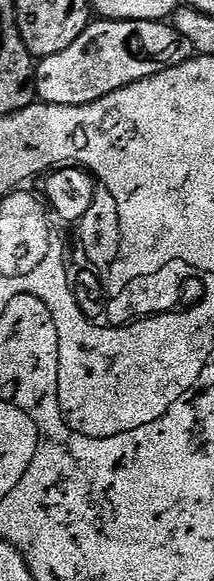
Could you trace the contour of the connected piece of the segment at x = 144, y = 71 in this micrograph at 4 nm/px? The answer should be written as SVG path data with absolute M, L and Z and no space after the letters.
M93 19L88 28L62 54L43 57L34 68L36 95L45 104L78 106L111 96L114 90L122 90L139 80L150 78L167 68L178 66L192 59L194 51L190 42L171 23L158 20L105 20Z

